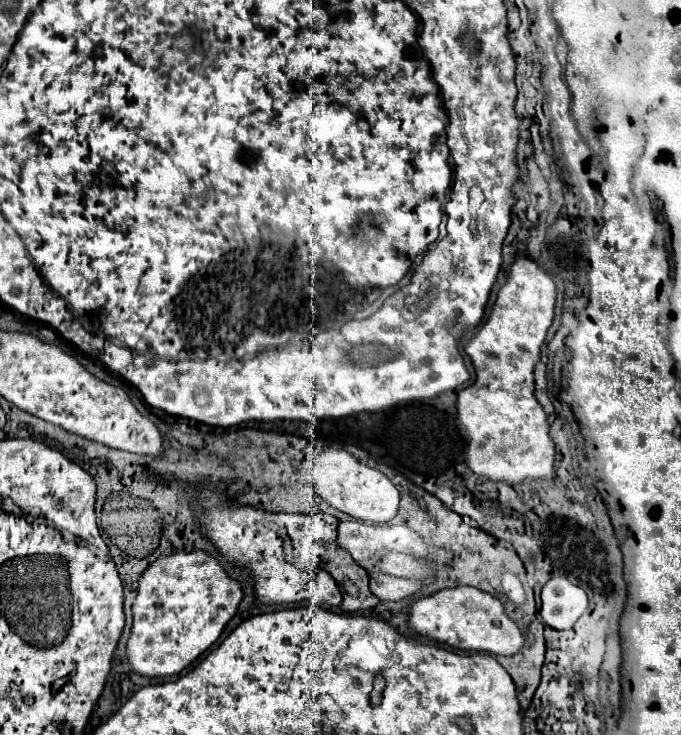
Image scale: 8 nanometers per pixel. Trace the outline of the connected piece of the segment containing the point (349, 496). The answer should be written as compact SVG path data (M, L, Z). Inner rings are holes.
M327 447L317 455L317 473L315 473L315 489L319 495L335 509L371 523L387 523L397 515L399 507L399 491L397 487L377 469L359 463L353 455L343 449Z

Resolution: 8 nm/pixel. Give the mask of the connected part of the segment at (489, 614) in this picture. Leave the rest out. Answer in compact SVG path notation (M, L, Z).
M453 587L437 591L429 597L415 599L407 619L409 629L416 634L439 643L447 643L455 649L477 649L495 655L515 655L523 645L523 633L505 615L503 603L475 587Z

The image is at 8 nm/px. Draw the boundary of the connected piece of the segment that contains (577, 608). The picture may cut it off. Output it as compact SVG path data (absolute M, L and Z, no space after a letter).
M555 577L551 581L547 581L547 585L543 587L541 591L541 619L545 621L545 625L553 627L553 629L571 629L575 625L575 621L585 613L587 609L587 593L577 587L577 585L571 585L565 577Z

